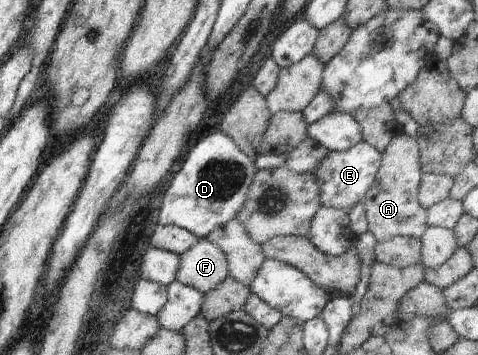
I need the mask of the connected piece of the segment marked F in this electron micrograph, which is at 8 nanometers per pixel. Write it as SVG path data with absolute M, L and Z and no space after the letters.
M199 239L180 256L176 280L207 294L229 277L225 253L209 239Z

